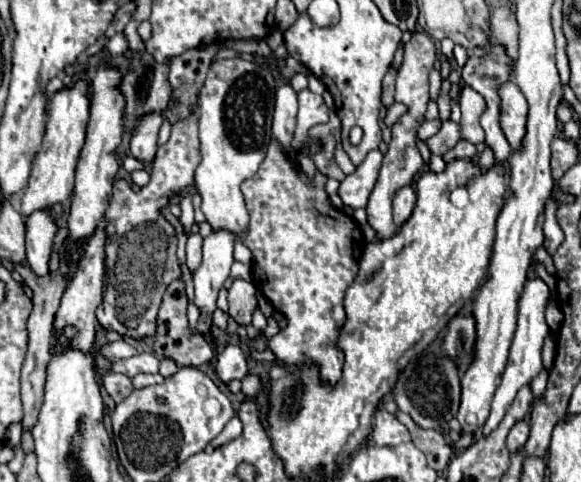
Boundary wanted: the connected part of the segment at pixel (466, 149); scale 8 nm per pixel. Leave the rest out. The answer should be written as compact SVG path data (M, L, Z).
M459 140L455 148L451 148L449 152L443 154L443 160L449 164L449 162L453 162L453 160L469 160L469 158L473 158L475 154L477 154L477 150L475 150L473 144L469 144L467 140Z

